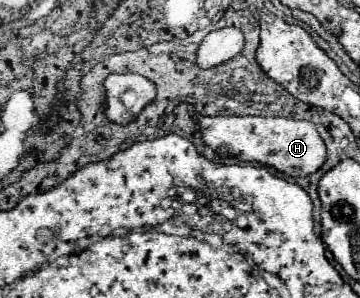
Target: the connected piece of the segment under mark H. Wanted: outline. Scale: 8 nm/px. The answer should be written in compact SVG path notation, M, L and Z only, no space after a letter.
M200 117L200 131L206 145L220 157L236 157L240 161L270 165L280 173L304 177L318 171L326 159L326 147L310 121L286 117Z

